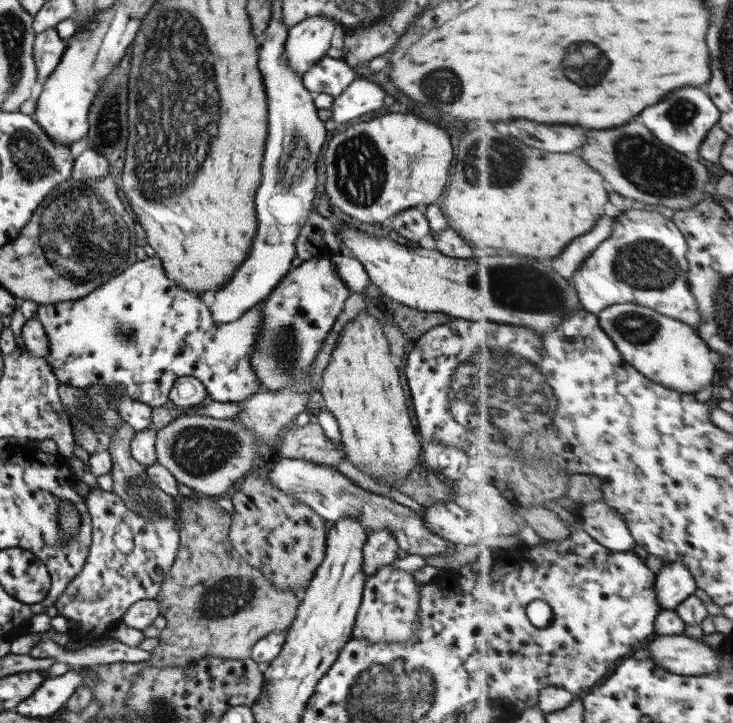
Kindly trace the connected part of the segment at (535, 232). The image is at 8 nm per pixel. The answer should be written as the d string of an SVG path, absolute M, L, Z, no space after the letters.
M523 146L523 152L527 156L523 182L517 178L515 184L505 188L453 188L446 184L444 216L449 220L448 227L481 254L499 254L507 248L519 254L551 260L573 240L591 232L602 220L610 188L605 186L605 177L581 156L545 152L531 146Z

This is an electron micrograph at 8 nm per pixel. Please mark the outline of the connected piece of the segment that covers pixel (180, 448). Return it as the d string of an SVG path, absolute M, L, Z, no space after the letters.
M181 414L156 430L155 460L197 495L225 496L260 454L253 432L233 419Z

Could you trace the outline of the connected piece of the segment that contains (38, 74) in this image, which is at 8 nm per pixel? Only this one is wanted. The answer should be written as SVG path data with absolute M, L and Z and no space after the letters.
M47 27L35 35L32 49L33 63L35 63L35 86L30 96L37 98L44 79L55 69L55 65L66 48L57 35L57 29Z

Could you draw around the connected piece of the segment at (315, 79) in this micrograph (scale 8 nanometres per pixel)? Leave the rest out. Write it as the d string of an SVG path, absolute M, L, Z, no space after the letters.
M323 56L302 76L302 85L312 94L321 92L335 98L354 79L354 70L342 59Z

